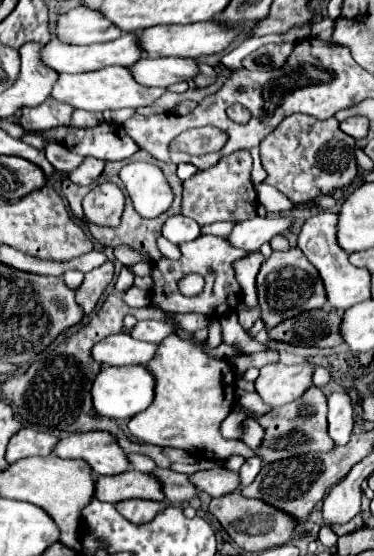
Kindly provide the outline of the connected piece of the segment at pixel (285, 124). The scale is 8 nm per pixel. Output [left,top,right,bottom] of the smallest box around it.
[261,114,357,204]

